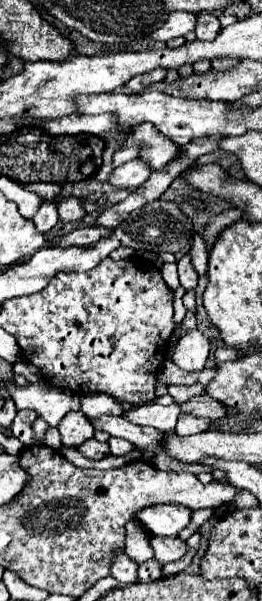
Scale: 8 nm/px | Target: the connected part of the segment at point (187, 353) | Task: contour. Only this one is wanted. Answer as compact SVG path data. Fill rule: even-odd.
M194 328L194 330L188 330L176 344L172 352L172 362L188 372L202 370L206 364L208 352L210 352L210 342L198 328Z

